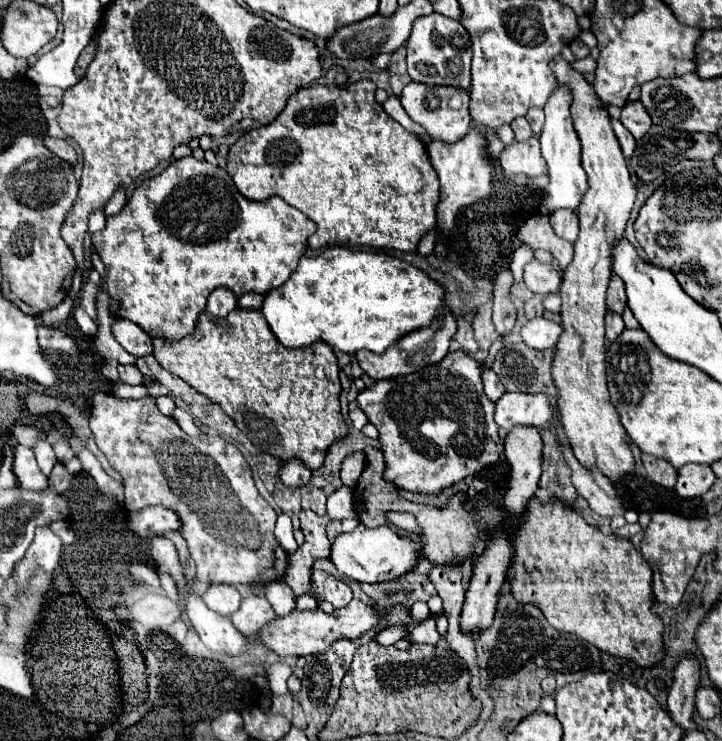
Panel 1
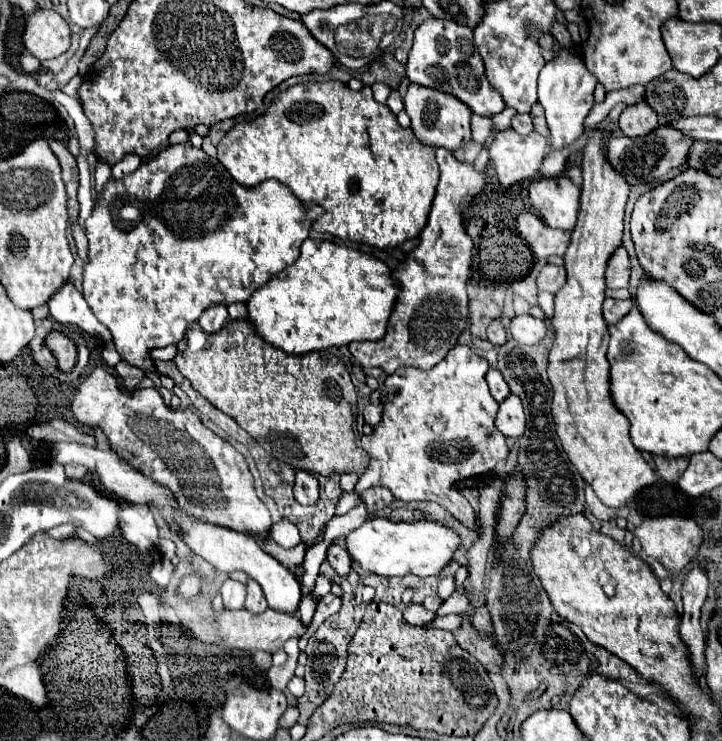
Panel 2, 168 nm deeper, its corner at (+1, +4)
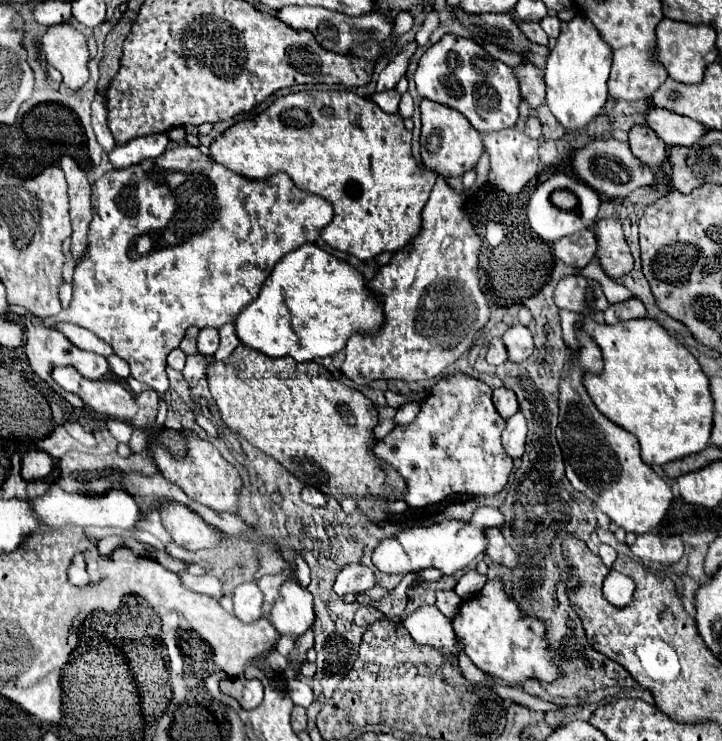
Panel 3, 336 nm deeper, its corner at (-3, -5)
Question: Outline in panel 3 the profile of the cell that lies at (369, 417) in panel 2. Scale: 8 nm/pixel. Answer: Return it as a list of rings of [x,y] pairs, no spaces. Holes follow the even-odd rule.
[[[406,402],[402,404],[396,414],[394,414],[394,424],[410,424],[418,414],[418,404],[416,402]]]

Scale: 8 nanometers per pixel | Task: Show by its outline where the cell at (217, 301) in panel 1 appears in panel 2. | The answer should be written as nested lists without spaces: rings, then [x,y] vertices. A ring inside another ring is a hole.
[[[208,307],[208,311],[204,315],[200,315],[198,323],[200,323],[202,331],[210,335],[210,333],[216,333],[222,329],[226,317],[228,317],[226,307]]]

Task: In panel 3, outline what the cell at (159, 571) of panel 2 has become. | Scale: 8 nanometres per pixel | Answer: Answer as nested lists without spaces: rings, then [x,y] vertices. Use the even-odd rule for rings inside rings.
[[[178,572],[180,582],[192,592],[208,594],[212,598],[220,598],[220,580],[214,576],[194,576],[190,572]]]

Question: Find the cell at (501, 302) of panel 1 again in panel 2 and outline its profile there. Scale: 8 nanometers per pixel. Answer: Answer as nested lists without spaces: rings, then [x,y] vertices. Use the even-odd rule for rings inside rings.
[[[500,319],[490,323],[490,327],[488,327],[488,341],[492,345],[504,345],[506,343],[506,329],[504,329]]]

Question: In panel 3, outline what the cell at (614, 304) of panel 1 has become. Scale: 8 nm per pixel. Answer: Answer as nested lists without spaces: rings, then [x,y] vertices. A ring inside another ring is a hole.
[[[606,218],[598,220],[594,234],[598,236],[598,260],[604,268],[604,272],[616,280],[632,272],[634,268],[634,258],[630,254],[630,248],[624,240],[620,222],[616,218]]]

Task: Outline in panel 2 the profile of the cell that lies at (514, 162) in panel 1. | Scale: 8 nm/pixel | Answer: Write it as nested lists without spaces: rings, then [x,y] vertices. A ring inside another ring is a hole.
[[[506,129],[496,135],[488,151],[498,181],[508,187],[538,173],[548,151],[548,141],[536,131],[530,135],[518,135],[514,129]]]

